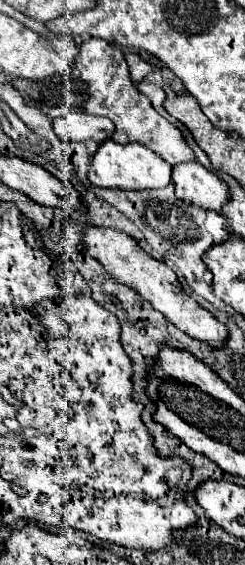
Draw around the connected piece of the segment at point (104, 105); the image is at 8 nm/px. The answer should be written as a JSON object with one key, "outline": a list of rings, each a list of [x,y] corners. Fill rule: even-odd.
{"outline":[[[87,39],[87,41],[83,41],[83,45],[79,49],[73,73],[79,75],[89,85],[87,87],[89,101],[83,105],[83,111],[101,115],[101,117],[109,117],[115,123],[117,129],[111,137],[113,141],[117,141],[121,145],[139,141],[145,147],[153,149],[157,155],[161,155],[171,167],[175,167],[179,163],[195,161],[195,153],[185,143],[181,131],[173,123],[169,123],[163,115],[159,115],[153,109],[151,101],[133,87],[121,49],[115,49],[113,45],[109,45],[103,39]]]}

